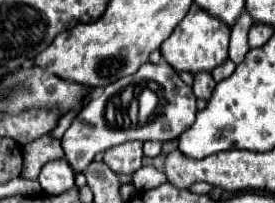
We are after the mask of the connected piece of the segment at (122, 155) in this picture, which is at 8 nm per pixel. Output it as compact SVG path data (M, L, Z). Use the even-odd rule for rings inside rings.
M122 143L118 147L104 151L104 163L116 175L134 175L142 167L142 143Z

